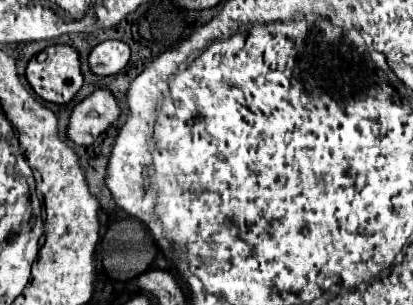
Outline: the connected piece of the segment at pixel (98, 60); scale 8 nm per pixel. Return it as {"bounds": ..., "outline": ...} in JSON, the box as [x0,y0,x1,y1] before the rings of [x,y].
{"bounds":[88,40,130,76],"outline":[[[106,40],[98,44],[88,58],[88,64],[94,74],[108,76],[120,72],[130,60],[130,46],[120,40]]]}

